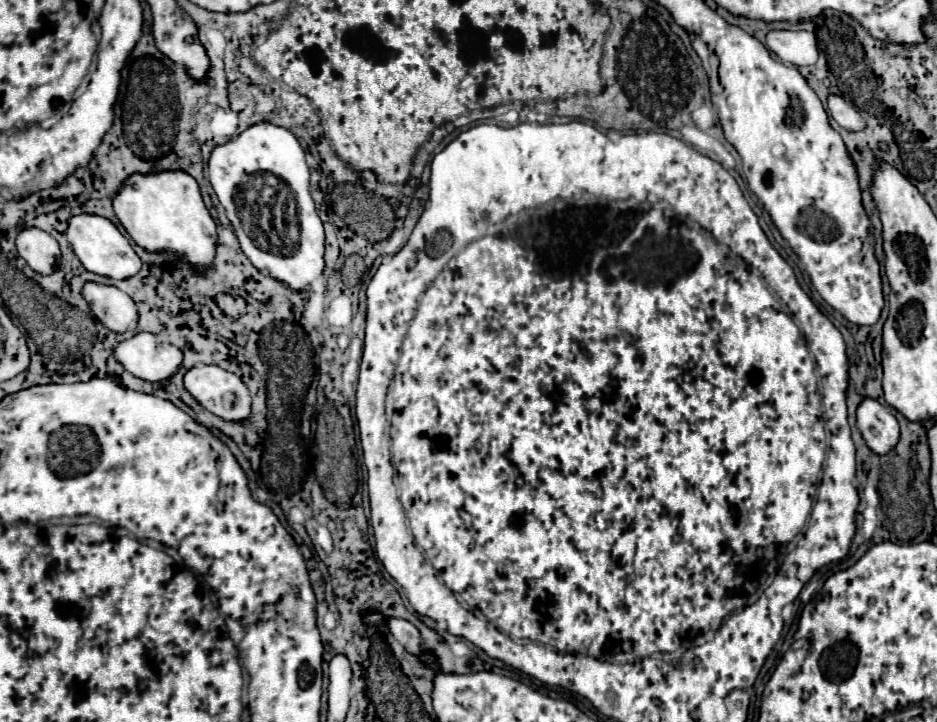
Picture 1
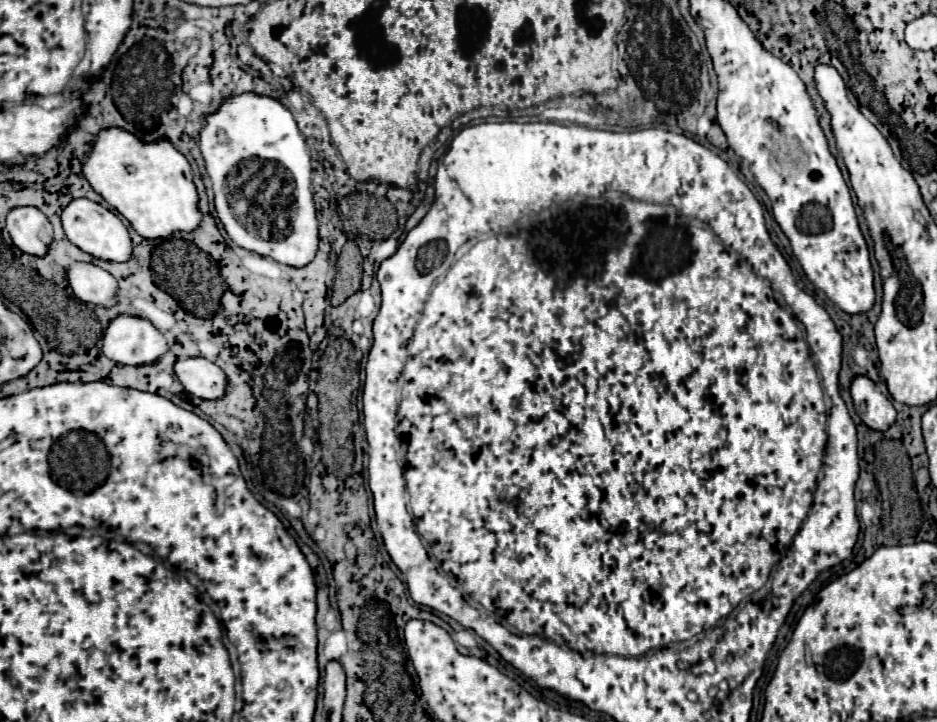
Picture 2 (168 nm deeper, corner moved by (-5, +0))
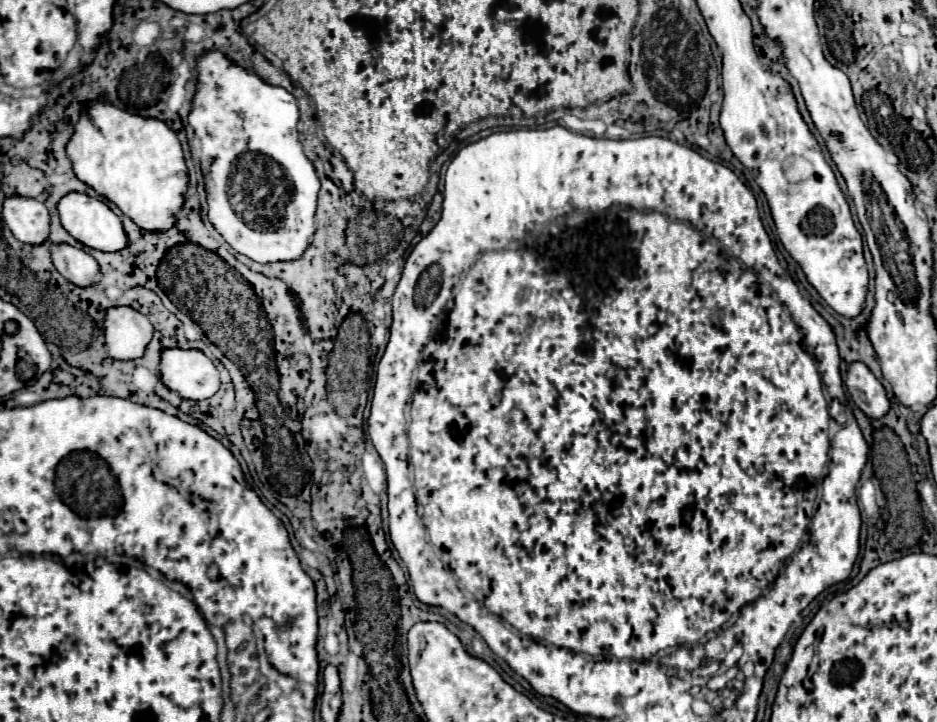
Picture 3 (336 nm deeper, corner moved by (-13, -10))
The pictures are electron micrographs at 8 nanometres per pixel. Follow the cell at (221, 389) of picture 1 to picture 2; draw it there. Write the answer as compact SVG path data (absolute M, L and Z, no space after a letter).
M182 358L174 362L174 374L192 396L214 400L224 394L224 372L206 358Z

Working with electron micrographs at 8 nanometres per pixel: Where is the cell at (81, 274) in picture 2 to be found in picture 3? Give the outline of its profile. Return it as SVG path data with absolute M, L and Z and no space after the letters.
M58 246L58 250L52 252L52 262L56 270L74 286L88 288L100 280L100 266L98 262L86 254L82 248L74 246Z

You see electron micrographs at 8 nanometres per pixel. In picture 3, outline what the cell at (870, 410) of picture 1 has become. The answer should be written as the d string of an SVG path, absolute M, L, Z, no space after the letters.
M854 362L848 366L846 388L848 388L854 404L868 418L876 420L876 418L882 418L888 414L890 400L886 396L886 390L862 362Z

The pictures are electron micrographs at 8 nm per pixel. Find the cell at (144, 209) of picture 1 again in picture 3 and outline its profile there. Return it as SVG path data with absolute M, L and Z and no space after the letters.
M96 102L90 106L88 114L82 116L74 126L74 136L70 138L66 150L72 160L74 174L98 194L114 202L136 226L146 232L168 232L176 226L178 212L186 202L184 194L188 192L190 178L182 146L176 134L164 122L158 122L154 118L140 118L126 110L118 110L116 106Z

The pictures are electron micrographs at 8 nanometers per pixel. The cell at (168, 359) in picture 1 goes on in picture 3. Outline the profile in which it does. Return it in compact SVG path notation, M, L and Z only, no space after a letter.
M110 308L106 312L104 336L112 360L136 360L144 356L154 336L154 326L144 314L132 308Z

